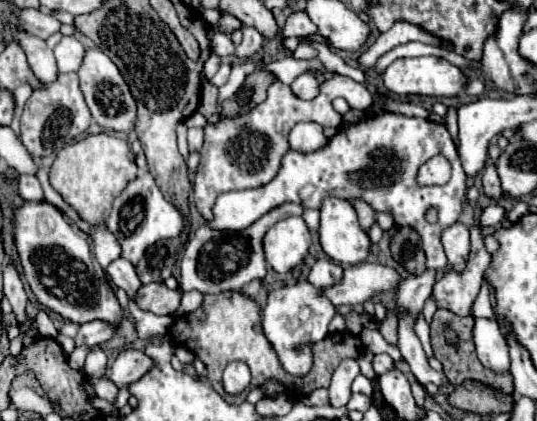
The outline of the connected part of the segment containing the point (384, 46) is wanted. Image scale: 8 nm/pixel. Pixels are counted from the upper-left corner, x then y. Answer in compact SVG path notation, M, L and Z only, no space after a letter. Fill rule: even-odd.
M397 22L397 24L393 24L391 30L379 34L379 38L375 40L375 44L367 52L361 54L359 62L363 66L371 66L371 64L375 64L375 60L379 56L383 56L385 52L389 52L391 48L395 48L399 44L407 44L411 40L419 40L419 42L427 42L427 44L441 46L441 40L437 36L431 36L429 32L421 30L419 26L413 26L409 22Z

